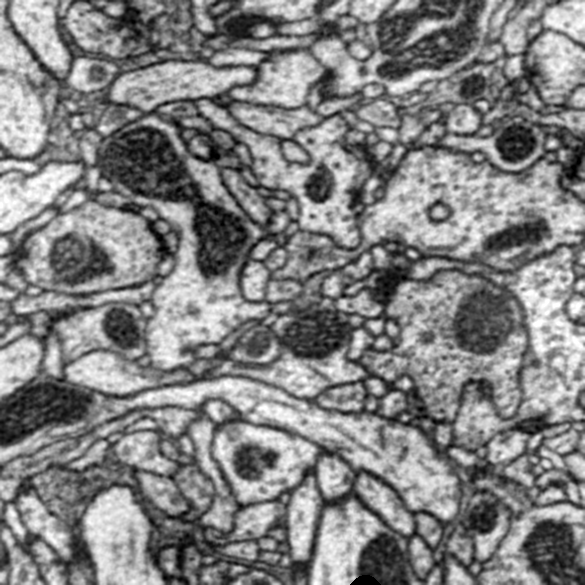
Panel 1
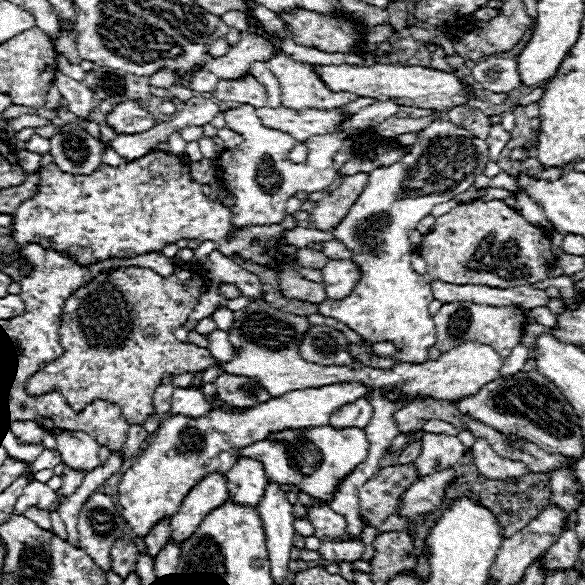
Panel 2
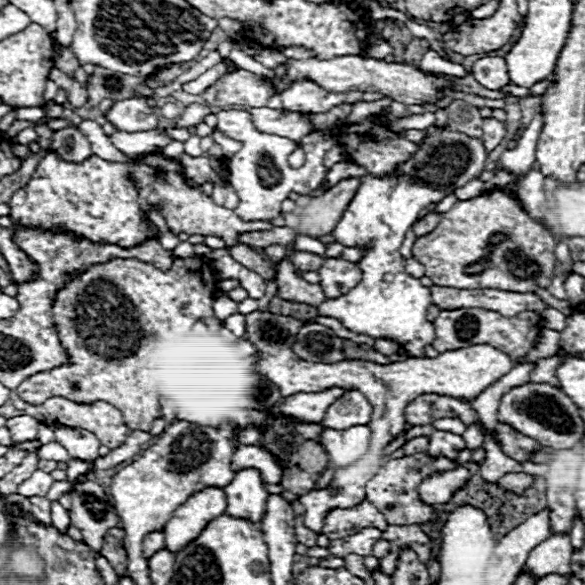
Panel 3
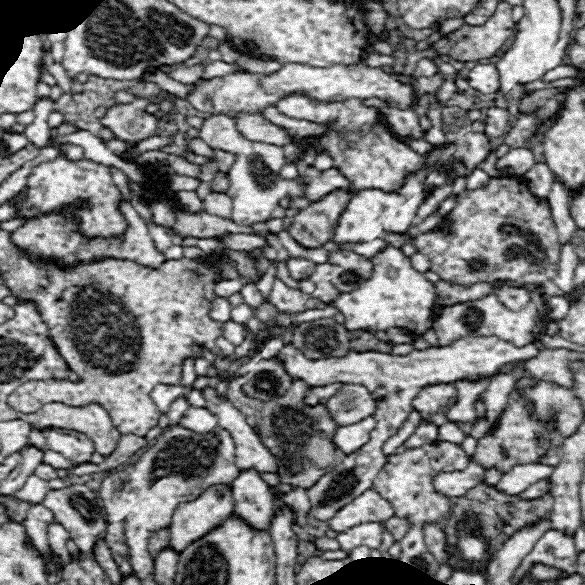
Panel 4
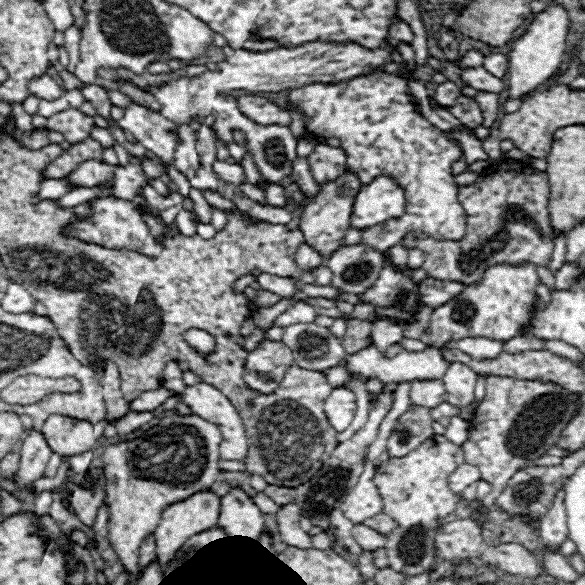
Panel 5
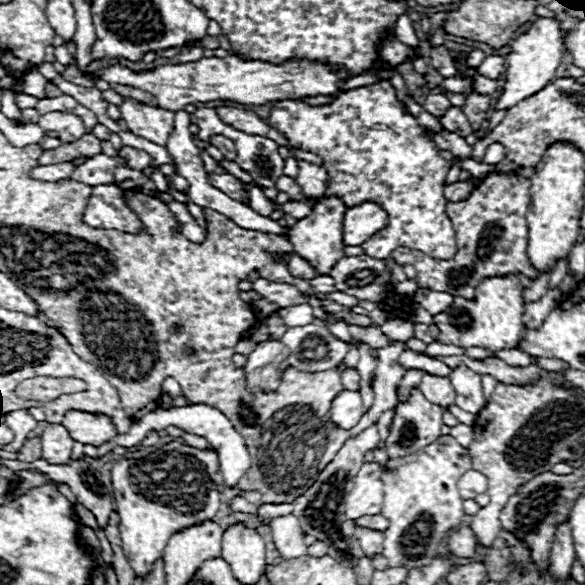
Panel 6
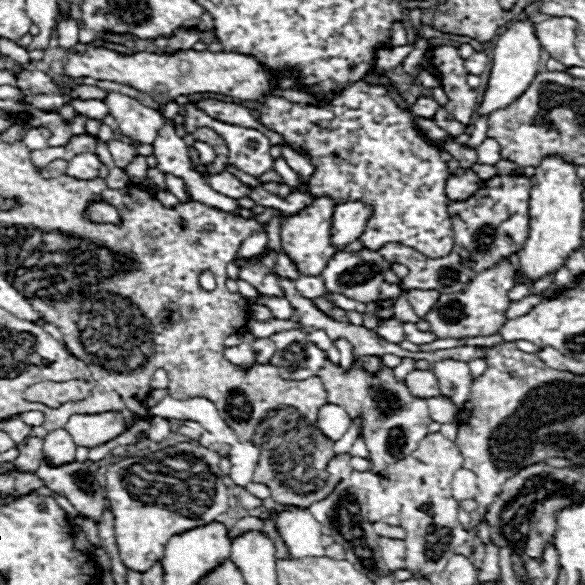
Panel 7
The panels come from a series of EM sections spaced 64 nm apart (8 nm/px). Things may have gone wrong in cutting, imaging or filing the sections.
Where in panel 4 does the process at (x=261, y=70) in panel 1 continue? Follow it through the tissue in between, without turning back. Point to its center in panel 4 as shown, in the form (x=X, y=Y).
(x=363, y=148)

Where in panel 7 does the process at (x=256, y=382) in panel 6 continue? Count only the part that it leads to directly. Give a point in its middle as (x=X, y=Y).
(x=265, y=349)

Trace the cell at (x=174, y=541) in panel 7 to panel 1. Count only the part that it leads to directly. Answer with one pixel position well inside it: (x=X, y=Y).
(x=381, y=499)

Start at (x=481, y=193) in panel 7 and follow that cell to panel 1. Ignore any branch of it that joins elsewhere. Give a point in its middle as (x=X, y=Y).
(x=94, y=248)

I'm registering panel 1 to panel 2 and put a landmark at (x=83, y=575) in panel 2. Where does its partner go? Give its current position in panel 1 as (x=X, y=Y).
(x=504, y=561)

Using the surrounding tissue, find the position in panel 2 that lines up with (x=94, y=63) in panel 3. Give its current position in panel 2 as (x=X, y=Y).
(x=94, y=62)

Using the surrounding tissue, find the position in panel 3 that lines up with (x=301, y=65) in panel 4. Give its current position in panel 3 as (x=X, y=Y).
(x=308, y=58)

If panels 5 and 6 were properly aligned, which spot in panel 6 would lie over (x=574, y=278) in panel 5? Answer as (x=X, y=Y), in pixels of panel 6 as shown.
(x=565, y=298)

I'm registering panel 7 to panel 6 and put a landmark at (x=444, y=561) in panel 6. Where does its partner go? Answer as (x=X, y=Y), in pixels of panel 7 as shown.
(x=457, y=571)

